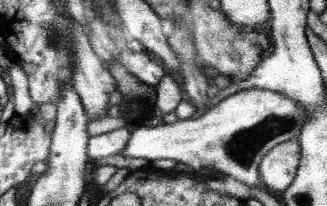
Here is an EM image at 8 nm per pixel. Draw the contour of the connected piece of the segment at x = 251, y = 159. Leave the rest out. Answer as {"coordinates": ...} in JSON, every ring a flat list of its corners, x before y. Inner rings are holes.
{"coordinates":[[243,89,228,95,202,115,184,121,156,127,139,126,131,133,123,157,148,161,171,159,190,166,194,171,213,167,248,187,264,187,259,176,259,166,264,155,279,143,298,138,306,124,302,106,282,93,268,89]]}

